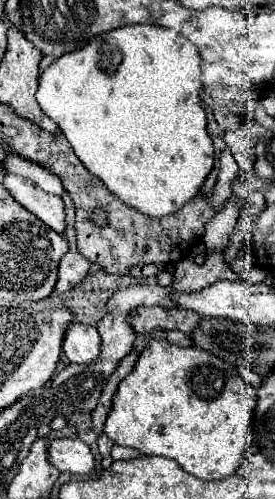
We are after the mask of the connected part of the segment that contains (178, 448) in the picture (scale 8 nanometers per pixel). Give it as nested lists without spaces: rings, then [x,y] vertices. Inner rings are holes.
[[[150,339],[138,357],[134,371],[118,385],[118,391],[112,399],[112,411],[104,423],[104,433],[116,445],[138,449],[144,455],[170,457],[180,467],[184,467],[184,471],[204,481],[226,479],[236,471],[246,455],[254,407],[256,391],[242,379],[238,369],[230,369],[228,363],[220,361],[208,351]]]

